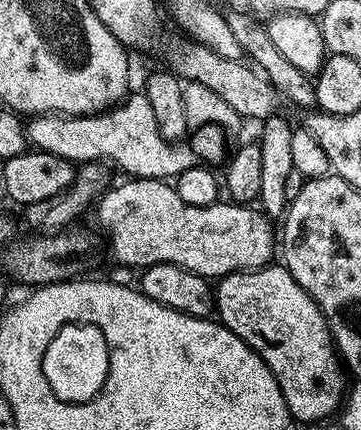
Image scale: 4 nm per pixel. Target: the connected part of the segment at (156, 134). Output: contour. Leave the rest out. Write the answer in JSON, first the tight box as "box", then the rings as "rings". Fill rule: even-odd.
{"box":[25,92,196,180],"rings":[[[138,92],[138,94],[131,93],[125,100],[118,102],[117,104],[97,113],[92,114],[80,114],[77,116],[67,116],[65,114],[40,114],[29,119],[28,125],[25,127],[26,136],[29,145],[33,147],[35,151],[44,154],[55,154],[61,158],[67,158],[70,163],[83,164],[83,163],[99,163],[106,164],[106,161],[110,161],[112,165],[119,166],[123,170],[123,175],[129,176],[130,178],[160,178],[163,180],[174,180],[178,175],[185,172],[186,169],[195,165],[196,157],[191,150],[191,147],[186,144],[171,144],[166,142],[160,136],[160,132],[156,128],[156,115],[152,112],[152,104],[148,104],[145,93]]]}

